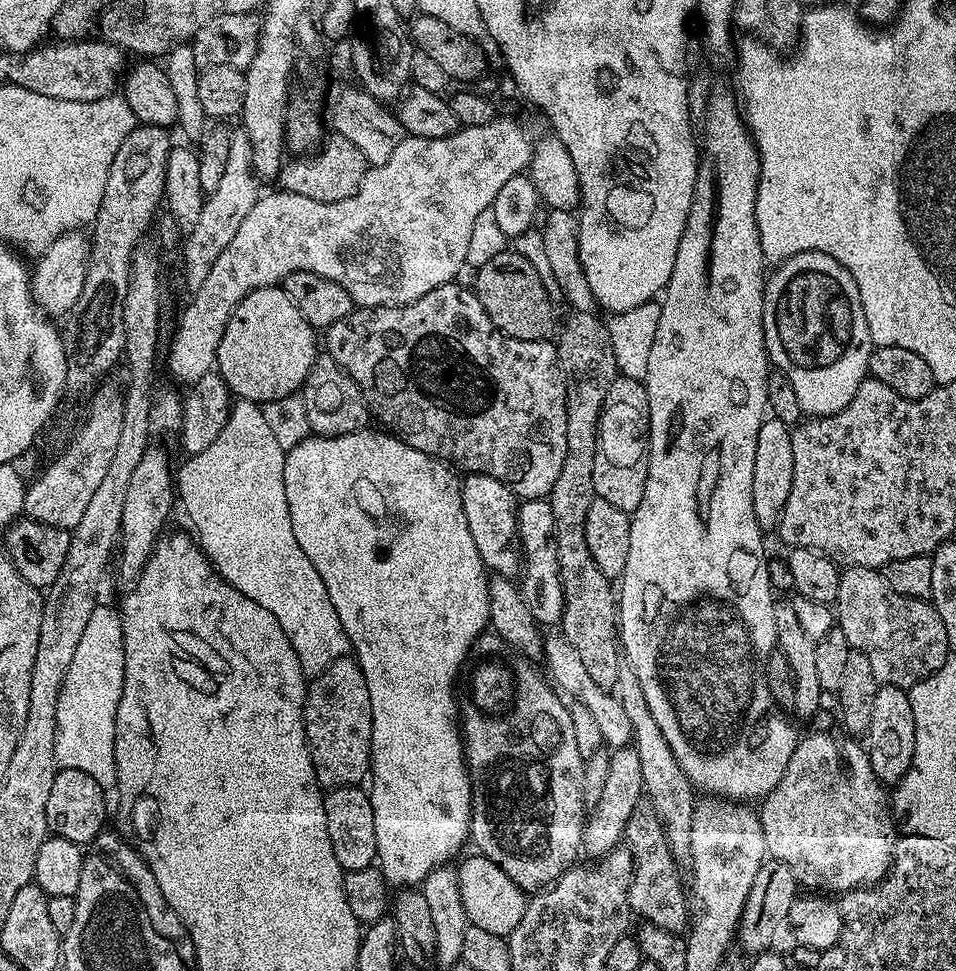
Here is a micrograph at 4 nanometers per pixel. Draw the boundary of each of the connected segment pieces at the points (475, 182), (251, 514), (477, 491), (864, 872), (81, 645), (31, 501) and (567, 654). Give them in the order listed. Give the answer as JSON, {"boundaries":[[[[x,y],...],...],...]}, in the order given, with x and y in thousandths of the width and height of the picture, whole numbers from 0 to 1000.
{"boundaries":[[[[526,119],[508,126],[508,130],[492,130],[491,132],[483,130],[478,136],[467,142],[441,142],[440,140],[424,139],[416,154],[412,154],[412,159],[408,159],[405,167],[386,172],[384,179],[379,183],[377,195],[370,200],[366,200],[366,204],[358,204],[358,208],[328,208],[328,204],[316,204],[316,200],[303,200],[296,196],[288,196],[289,198],[282,199],[281,202],[280,199],[273,201],[272,205],[266,208],[266,216],[262,216],[262,220],[257,220],[256,227],[253,228],[253,233],[249,233],[245,245],[241,245],[241,253],[236,253],[236,257],[232,257],[232,262],[228,262],[228,270],[224,270],[220,282],[215,282],[211,295],[207,295],[200,302],[201,313],[194,315],[192,322],[189,323],[188,331],[184,334],[184,343],[180,346],[180,355],[176,358],[177,385],[186,394],[192,395],[191,398],[199,398],[203,393],[207,393],[207,389],[211,389],[211,385],[223,382],[228,352],[232,352],[232,340],[236,340],[236,332],[244,319],[247,318],[248,311],[266,299],[290,296],[300,284],[312,278],[320,278],[324,282],[333,282],[337,286],[345,286],[349,290],[354,290],[358,295],[358,299],[362,299],[362,303],[366,303],[369,314],[379,317],[421,315],[441,307],[441,303],[450,303],[450,299],[454,299],[458,295],[474,291],[479,274],[488,269],[492,257],[492,241],[496,237],[496,229],[500,226],[500,220],[512,217],[517,204],[521,204],[521,196],[525,196],[525,192],[529,192],[529,187],[533,187],[533,183],[545,180],[556,165],[558,141],[552,141],[551,134],[542,125]]],[[[248,411],[242,417],[238,434],[232,439],[232,447],[228,447],[215,463],[200,467],[197,475],[186,482],[182,503],[201,539],[200,547],[227,591],[245,604],[245,608],[270,620],[274,628],[282,628],[282,632],[291,636],[291,645],[295,645],[303,665],[308,665],[316,690],[320,694],[334,694],[341,690],[341,686],[365,675],[366,664],[362,649],[358,649],[358,641],[354,641],[354,632],[349,632],[341,599],[337,599],[333,587],[328,587],[324,575],[320,575],[316,562],[312,562],[312,554],[308,554],[297,499],[298,469],[278,435],[275,419],[263,412]]],[[[503,486],[486,489],[481,508],[483,525],[487,529],[487,542],[492,546],[492,554],[496,554],[496,562],[500,562],[500,571],[507,586],[514,587],[520,593],[539,594],[546,585],[546,574],[540,551],[541,512],[536,510],[531,499],[521,496],[521,492],[506,490]]],[[[849,754],[842,762],[841,759],[834,761],[831,777],[818,797],[818,805],[814,805],[814,809],[810,809],[810,814],[804,820],[798,821],[793,832],[795,846],[797,847],[797,859],[801,863],[803,882],[822,892],[826,892],[834,911],[841,913],[842,910],[845,913],[842,916],[857,917],[862,921],[887,921],[893,915],[903,915],[921,909],[933,894],[933,881],[937,874],[939,864],[939,853],[931,839],[931,820],[928,815],[926,817],[925,815],[927,815],[926,808],[915,799],[915,795],[911,791],[911,783],[903,769],[895,770],[892,774],[883,775],[882,768],[866,754]]],[[[105,620],[101,621],[98,632],[94,632],[94,641],[90,641],[90,649],[86,649],[86,657],[77,669],[77,678],[73,678],[73,690],[69,690],[69,698],[65,702],[65,711],[61,715],[56,777],[63,791],[86,793],[86,797],[94,797],[94,801],[98,801],[98,805],[103,805],[111,814],[121,811],[119,752],[129,705],[130,658],[128,657],[126,632],[120,625],[112,626],[109,620]]],[[[124,399],[109,400],[96,412],[96,418],[88,438],[75,449],[67,467],[25,505],[24,530],[48,542],[76,545],[86,538],[86,529],[94,512],[103,506],[103,499],[123,463],[123,451],[128,447],[128,422],[130,410]]],[[[577,649],[568,656],[569,669],[567,680],[573,683],[572,693],[578,705],[591,718],[599,717],[597,720],[601,724],[613,727],[617,735],[624,744],[626,752],[630,752],[630,760],[637,771],[658,769],[661,759],[661,745],[659,739],[655,739],[655,731],[651,731],[651,723],[647,716],[641,715],[637,710],[626,706],[621,698],[617,698],[617,693],[613,691],[613,685],[609,682],[609,677],[605,675],[605,669],[596,665],[596,661],[590,656],[589,650]]]]}

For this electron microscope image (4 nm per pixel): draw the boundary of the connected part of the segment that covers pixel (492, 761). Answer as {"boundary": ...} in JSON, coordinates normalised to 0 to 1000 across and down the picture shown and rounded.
{"boundary":[[[510,649],[505,653],[499,655],[497,661],[494,663],[494,670],[492,673],[493,683],[498,683],[494,688],[494,697],[490,700],[490,722],[482,724],[479,729],[479,740],[481,743],[481,753],[483,755],[483,761],[485,763],[485,785],[490,788],[490,804],[494,811],[494,851],[492,854],[492,865],[496,870],[498,868],[497,876],[499,878],[505,880],[509,886],[517,888],[517,892],[521,892],[525,896],[529,896],[529,900],[533,900],[533,904],[541,910],[544,915],[548,916],[549,920],[560,921],[578,910],[581,910],[582,905],[586,903],[591,896],[599,893],[604,889],[603,881],[608,881],[609,870],[611,868],[611,847],[613,843],[613,833],[611,831],[611,819],[609,818],[609,801],[611,800],[611,782],[609,777],[605,777],[605,764],[600,761],[600,744],[598,743],[598,734],[596,732],[595,726],[588,720],[587,714],[583,712],[581,708],[571,699],[570,693],[560,688],[558,681],[553,677],[548,676],[545,671],[540,670],[539,667],[535,667],[524,655],[519,654],[518,651]]]}

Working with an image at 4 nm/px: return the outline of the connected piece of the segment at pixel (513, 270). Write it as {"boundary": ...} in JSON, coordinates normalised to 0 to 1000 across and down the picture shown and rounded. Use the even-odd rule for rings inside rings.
{"boundary":[[[528,257],[517,262],[513,270],[501,273],[496,300],[500,311],[504,311],[504,319],[508,319],[513,332],[517,332],[519,339],[527,345],[543,350],[573,350],[578,345],[577,309],[573,306],[574,294],[571,288],[570,292],[568,286],[565,285],[564,278],[546,261]]]}

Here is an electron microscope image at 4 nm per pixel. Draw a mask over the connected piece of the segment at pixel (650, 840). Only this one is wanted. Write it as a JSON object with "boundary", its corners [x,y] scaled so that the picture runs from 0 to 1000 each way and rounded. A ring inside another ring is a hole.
{"boundary":[[[676,822],[669,823],[663,830],[663,838],[659,838],[659,847],[655,847],[653,856],[655,872],[661,880],[661,907],[657,918],[657,934],[671,944],[671,949],[688,954],[692,958],[714,961],[722,952],[722,931],[715,928],[718,910],[711,907],[709,887],[703,881],[699,864],[695,861],[695,851],[682,827]]]}

